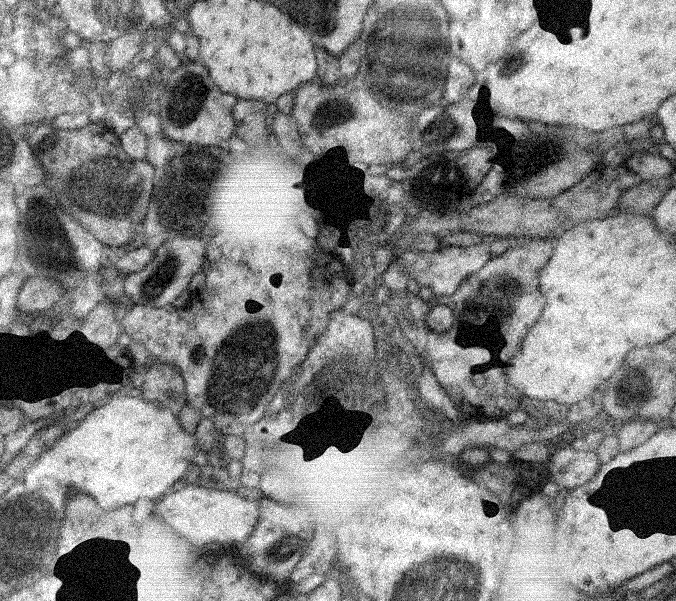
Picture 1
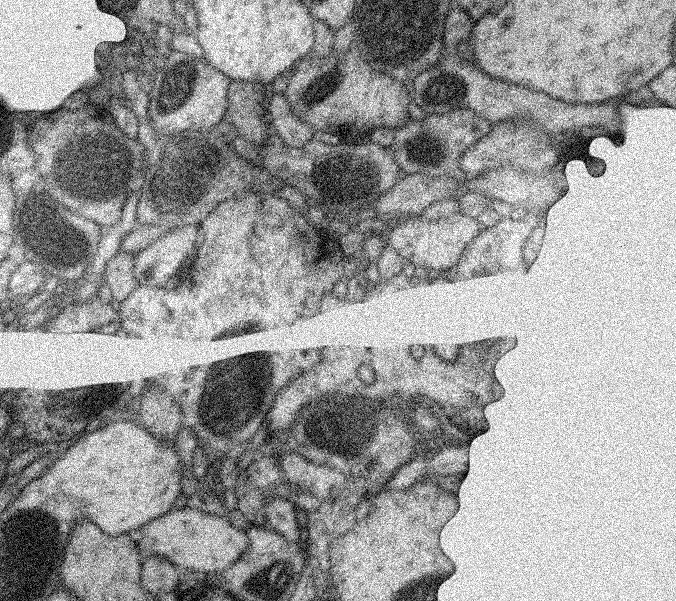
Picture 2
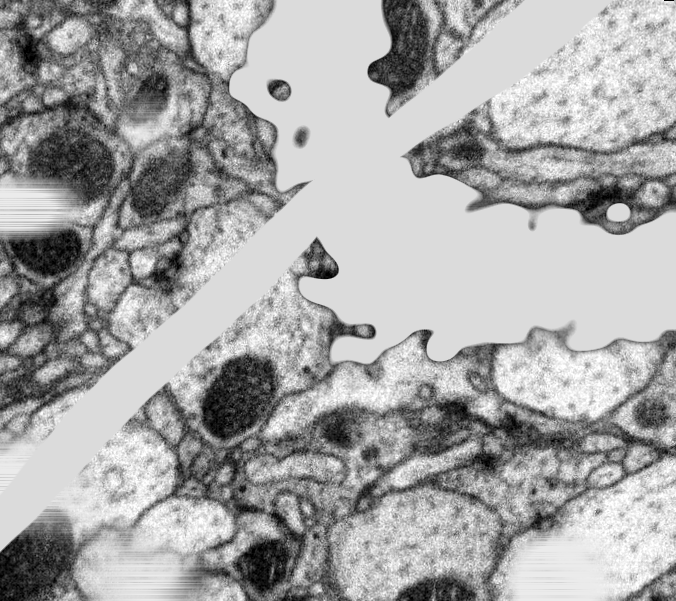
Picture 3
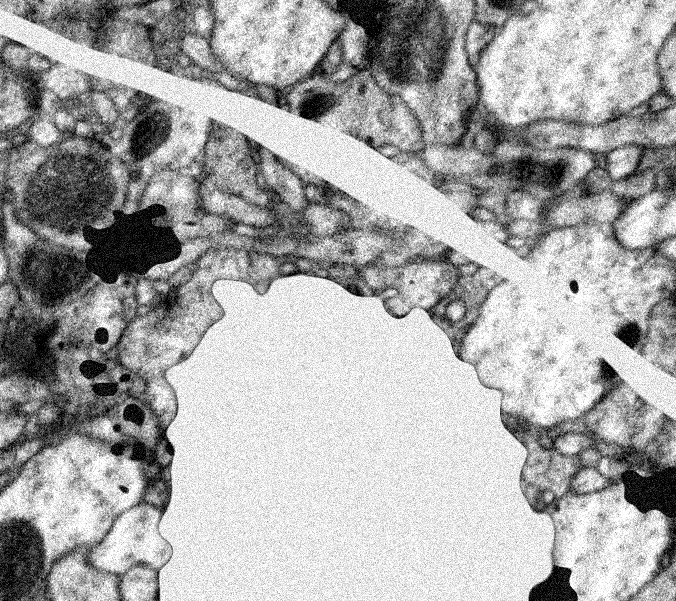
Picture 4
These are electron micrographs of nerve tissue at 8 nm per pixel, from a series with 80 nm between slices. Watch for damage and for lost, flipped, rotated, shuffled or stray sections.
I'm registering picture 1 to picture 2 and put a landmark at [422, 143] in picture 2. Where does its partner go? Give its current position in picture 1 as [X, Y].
[426, 182]

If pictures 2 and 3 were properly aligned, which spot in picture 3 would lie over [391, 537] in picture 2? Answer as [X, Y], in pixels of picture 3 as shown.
[400, 533]

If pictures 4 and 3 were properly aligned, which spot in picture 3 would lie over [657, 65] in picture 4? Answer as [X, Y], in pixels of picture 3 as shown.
[670, 97]

